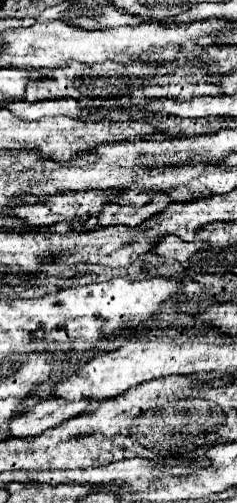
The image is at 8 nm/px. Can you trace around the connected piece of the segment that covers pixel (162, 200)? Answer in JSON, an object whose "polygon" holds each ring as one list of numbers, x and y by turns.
{"polygon":[[159,193,157,197,153,197,153,201,149,205,143,207,135,207,135,205,115,205,115,203,107,203,99,213,99,225,101,227,109,227,109,225,129,225,129,227,137,227,143,221,147,221,149,217,157,215,159,211,163,211,169,205,169,197,165,197,165,193]]}

